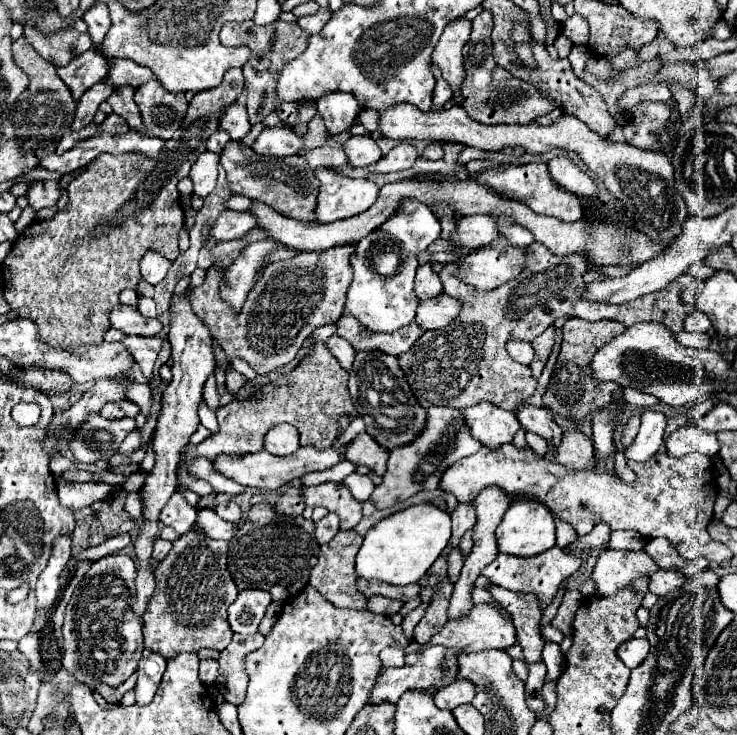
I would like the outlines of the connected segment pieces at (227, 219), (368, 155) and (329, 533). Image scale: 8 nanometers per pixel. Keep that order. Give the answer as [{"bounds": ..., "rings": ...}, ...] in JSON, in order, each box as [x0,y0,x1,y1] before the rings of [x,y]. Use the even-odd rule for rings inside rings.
[{"bounds":[210,210,256,242],"rings":[[[224,210],[224,212],[220,212],[216,224],[212,226],[210,236],[214,242],[226,242],[226,240],[242,238],[252,228],[256,228],[256,218],[250,212]]]},{"bounds":[342,136,382,168],"rings":[[[350,136],[350,140],[342,142],[342,150],[348,158],[348,164],[354,168],[374,164],[382,158],[378,144],[370,136]]]},{"bounds":[316,514,340,544],"rings":[[[326,514],[320,522],[316,522],[316,540],[318,540],[318,544],[326,544],[338,530],[340,530],[338,516],[336,514]]]}]

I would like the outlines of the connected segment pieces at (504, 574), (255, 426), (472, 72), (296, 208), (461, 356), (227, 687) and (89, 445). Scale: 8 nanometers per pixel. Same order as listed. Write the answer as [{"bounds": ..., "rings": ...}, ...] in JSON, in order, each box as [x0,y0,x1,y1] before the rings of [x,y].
[{"bounds":[484,546,582,606],"rings":[[[552,546],[552,550],[544,552],[544,554],[538,554],[536,558],[516,558],[516,556],[510,556],[510,554],[498,554],[496,560],[492,564],[488,564],[484,568],[484,576],[496,584],[496,586],[502,586],[506,590],[512,590],[512,592],[534,592],[538,594],[538,598],[548,606],[560,586],[560,582],[568,576],[572,576],[578,568],[582,566],[582,558],[572,554],[572,552],[566,552],[558,546]]]},{"bounds":[182,342,358,460],"rings":[[[318,342],[314,346],[314,352],[308,360],[304,360],[294,370],[286,372],[276,382],[270,382],[266,386],[260,386],[254,390],[254,396],[250,400],[238,400],[234,398],[228,406],[218,408],[218,434],[212,434],[200,444],[188,444],[182,452],[184,458],[196,458],[204,456],[208,460],[214,460],[218,454],[248,454],[264,448],[264,436],[266,432],[282,422],[292,424],[300,434],[300,446],[316,446],[318,450],[324,450],[324,446],[330,446],[336,436],[346,430],[352,418],[358,416],[354,410],[354,404],[348,394],[348,372],[336,364],[336,358],[330,354],[328,346],[324,342]]]},{"bounds":[462,12,554,124],"rings":[[[480,12],[472,20],[472,34],[464,46],[466,78],[462,82],[462,108],[472,120],[482,124],[526,124],[544,116],[554,108],[554,102],[544,98],[532,84],[514,78],[508,70],[496,64],[492,48],[492,14]]]},{"bounds":[220,142,320,222],"rings":[[[230,142],[220,154],[220,164],[226,170],[228,188],[232,190],[232,194],[262,200],[264,204],[272,206],[278,214],[298,218],[300,222],[316,222],[316,194],[320,188],[320,180],[316,178],[314,170],[304,158],[290,156],[290,160],[282,162],[280,158],[266,158],[256,154],[248,146]]]},{"bounds":[398,242,704,412],"rings":[[[534,242],[532,246],[528,246],[526,266],[524,266],[520,278],[500,286],[498,290],[480,292],[480,290],[464,284],[462,280],[458,280],[454,276],[454,270],[456,270],[454,262],[446,264],[444,270],[440,272],[444,292],[452,298],[458,298],[460,304],[464,304],[464,310],[446,328],[424,332],[416,340],[416,346],[412,346],[412,350],[398,356],[400,368],[404,370],[408,382],[412,384],[412,390],[414,390],[420,406],[424,406],[424,408],[430,408],[430,406],[466,408],[466,406],[474,406],[480,400],[488,400],[488,402],[492,402],[504,410],[514,412],[516,406],[520,406],[520,402],[526,402],[534,394],[536,380],[532,378],[532,372],[528,366],[518,364],[508,356],[508,352],[504,348],[508,340],[522,338],[522,340],[530,342],[532,338],[540,336],[560,316],[576,316],[576,318],[584,318],[584,320],[618,320],[626,326],[632,326],[638,322],[660,322],[660,324],[668,326],[668,330],[672,330],[672,334],[680,334],[680,332],[684,332],[684,328],[682,328],[684,318],[694,310],[694,302],[696,302],[694,294],[698,294],[704,286],[704,280],[694,278],[690,274],[682,274],[668,288],[654,292],[654,294],[648,294],[648,296],[642,296],[642,298],[636,298],[628,304],[588,302],[588,298],[580,298],[580,290],[584,290],[584,286],[586,286],[586,282],[582,280],[584,270],[592,270],[592,268],[594,268],[592,262],[584,262],[584,258],[580,258],[580,254],[556,256],[544,244]]]},{"bounds":[216,632,264,704],"rings":[[[260,632],[252,636],[234,634],[232,642],[224,652],[220,652],[220,674],[216,678],[216,686],[224,694],[224,698],[232,704],[242,704],[246,696],[246,684],[248,676],[244,674],[244,656],[252,650],[258,650],[264,642],[264,636]]]},{"bounds":[70,414,136,464],"rings":[[[92,414],[92,418],[78,430],[78,438],[70,444],[70,450],[84,464],[108,460],[118,452],[126,434],[136,428],[134,418],[106,420],[100,414]]]}]

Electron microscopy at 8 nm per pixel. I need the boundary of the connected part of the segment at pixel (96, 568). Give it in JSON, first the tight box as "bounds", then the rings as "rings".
{"bounds":[62,554,142,688],"rings":[[[110,554],[104,556],[96,562],[92,562],[90,570],[86,572],[84,580],[78,584],[74,590],[66,614],[64,614],[64,624],[62,624],[62,634],[64,634],[64,656],[62,656],[62,666],[74,674],[78,682],[86,682],[92,688],[96,688],[100,682],[118,688],[122,682],[126,682],[138,668],[138,660],[142,658],[142,622],[140,618],[132,612],[132,606],[136,602],[136,590],[132,582],[132,574],[120,574],[120,554]]]}

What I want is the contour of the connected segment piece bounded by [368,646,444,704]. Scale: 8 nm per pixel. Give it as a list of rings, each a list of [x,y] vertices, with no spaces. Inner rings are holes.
[[[432,646],[422,654],[416,652],[408,654],[406,666],[386,668],[384,672],[378,674],[368,702],[396,704],[400,700],[400,694],[404,694],[404,690],[426,690],[434,686],[436,680],[444,676],[442,662],[444,662],[442,646]]]

